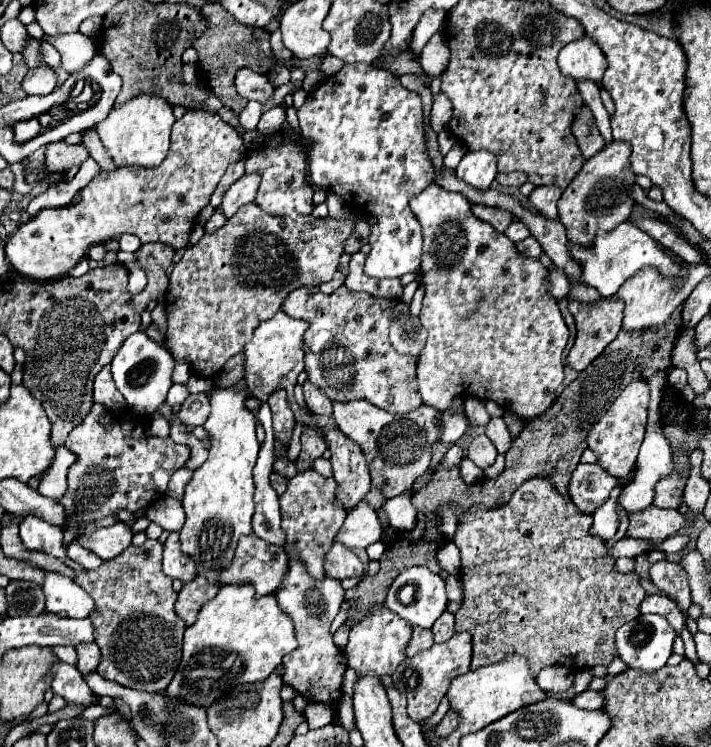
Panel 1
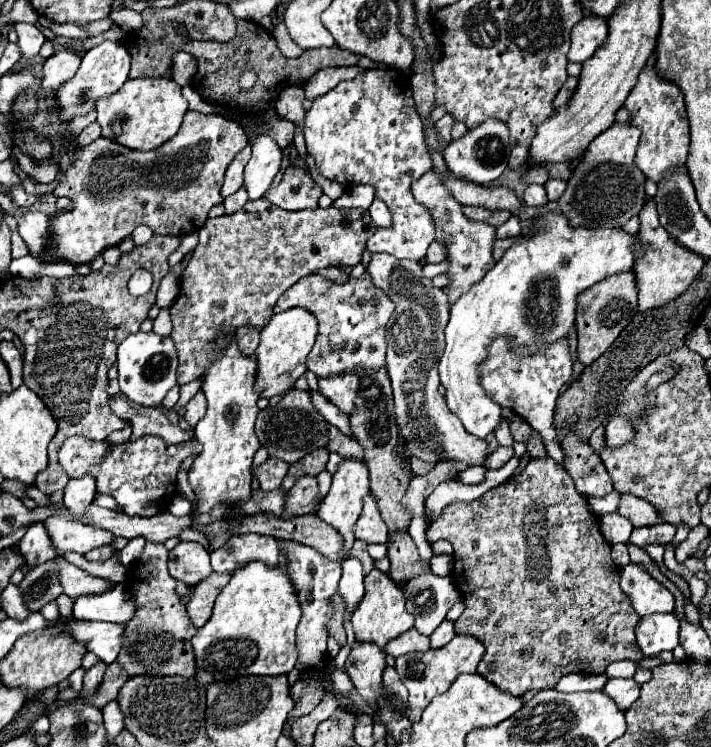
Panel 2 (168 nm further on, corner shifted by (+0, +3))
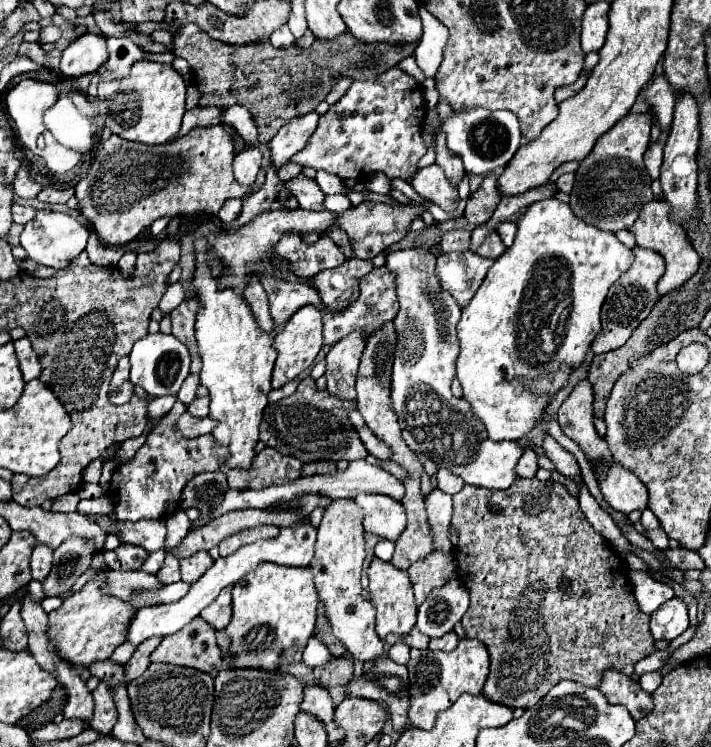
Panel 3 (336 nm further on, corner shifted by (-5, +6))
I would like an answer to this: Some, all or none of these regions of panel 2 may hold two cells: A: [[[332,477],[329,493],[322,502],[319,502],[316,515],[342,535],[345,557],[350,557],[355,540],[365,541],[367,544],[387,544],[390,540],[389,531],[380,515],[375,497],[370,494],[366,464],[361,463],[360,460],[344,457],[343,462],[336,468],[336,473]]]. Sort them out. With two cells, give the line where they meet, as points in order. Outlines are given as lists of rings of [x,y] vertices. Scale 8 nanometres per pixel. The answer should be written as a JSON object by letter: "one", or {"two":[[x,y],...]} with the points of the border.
{"A":{"two":[[369,494],[362,500],[360,514],[353,526],[353,533],[356,539]]}}

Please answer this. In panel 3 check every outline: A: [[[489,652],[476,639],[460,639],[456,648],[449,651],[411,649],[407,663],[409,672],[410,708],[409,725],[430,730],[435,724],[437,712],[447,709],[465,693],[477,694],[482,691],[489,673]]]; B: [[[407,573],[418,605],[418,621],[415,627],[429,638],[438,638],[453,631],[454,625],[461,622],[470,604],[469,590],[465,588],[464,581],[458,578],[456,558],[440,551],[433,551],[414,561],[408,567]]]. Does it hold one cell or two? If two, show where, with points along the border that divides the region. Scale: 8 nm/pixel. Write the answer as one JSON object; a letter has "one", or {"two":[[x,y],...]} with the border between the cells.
{"A":"one","B":{"two":[[457,578],[448,579],[443,584],[434,587],[419,605]]}}

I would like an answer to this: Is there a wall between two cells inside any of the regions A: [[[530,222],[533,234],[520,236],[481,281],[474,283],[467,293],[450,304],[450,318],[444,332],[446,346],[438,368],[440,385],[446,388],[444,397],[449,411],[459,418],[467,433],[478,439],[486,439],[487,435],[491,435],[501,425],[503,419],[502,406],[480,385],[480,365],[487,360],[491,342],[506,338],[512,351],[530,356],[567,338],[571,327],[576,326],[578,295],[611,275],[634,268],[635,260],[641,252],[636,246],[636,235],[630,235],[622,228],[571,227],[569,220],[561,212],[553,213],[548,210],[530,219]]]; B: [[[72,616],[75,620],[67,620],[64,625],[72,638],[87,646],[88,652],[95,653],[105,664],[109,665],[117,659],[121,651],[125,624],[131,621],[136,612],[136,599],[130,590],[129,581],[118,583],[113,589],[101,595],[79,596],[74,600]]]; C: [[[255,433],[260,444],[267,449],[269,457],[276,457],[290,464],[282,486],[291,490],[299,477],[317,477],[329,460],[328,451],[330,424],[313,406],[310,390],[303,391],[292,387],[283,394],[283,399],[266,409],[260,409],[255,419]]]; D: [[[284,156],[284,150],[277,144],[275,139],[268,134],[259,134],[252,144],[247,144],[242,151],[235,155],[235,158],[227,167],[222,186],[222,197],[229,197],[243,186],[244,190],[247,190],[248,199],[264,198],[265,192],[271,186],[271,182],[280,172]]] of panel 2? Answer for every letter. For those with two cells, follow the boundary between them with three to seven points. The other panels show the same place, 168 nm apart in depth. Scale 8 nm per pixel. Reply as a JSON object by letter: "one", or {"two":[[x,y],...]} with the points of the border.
{"A":"one","B":{"two":[[75,620],[102,620],[122,623],[124,625]]},"C":{"two":[[327,448],[317,448],[290,464]]},"D":{"two":[[252,144],[251,154],[243,169],[243,185]]}}

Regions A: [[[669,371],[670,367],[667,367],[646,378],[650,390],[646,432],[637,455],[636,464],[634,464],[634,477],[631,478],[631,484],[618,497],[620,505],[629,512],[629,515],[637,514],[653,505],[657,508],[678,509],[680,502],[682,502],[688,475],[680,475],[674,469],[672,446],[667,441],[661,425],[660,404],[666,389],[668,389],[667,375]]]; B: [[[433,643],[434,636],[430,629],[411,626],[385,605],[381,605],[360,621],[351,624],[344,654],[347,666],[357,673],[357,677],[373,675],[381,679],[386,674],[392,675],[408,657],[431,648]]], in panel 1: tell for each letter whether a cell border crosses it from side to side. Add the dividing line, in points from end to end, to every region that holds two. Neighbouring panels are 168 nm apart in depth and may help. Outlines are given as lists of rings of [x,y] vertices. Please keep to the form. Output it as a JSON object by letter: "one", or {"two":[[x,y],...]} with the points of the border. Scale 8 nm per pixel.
{"A":{"two":[[673,468],[670,473],[654,486],[654,504]]},"B":{"two":[[412,626],[411,637],[405,649],[407,657]]}}

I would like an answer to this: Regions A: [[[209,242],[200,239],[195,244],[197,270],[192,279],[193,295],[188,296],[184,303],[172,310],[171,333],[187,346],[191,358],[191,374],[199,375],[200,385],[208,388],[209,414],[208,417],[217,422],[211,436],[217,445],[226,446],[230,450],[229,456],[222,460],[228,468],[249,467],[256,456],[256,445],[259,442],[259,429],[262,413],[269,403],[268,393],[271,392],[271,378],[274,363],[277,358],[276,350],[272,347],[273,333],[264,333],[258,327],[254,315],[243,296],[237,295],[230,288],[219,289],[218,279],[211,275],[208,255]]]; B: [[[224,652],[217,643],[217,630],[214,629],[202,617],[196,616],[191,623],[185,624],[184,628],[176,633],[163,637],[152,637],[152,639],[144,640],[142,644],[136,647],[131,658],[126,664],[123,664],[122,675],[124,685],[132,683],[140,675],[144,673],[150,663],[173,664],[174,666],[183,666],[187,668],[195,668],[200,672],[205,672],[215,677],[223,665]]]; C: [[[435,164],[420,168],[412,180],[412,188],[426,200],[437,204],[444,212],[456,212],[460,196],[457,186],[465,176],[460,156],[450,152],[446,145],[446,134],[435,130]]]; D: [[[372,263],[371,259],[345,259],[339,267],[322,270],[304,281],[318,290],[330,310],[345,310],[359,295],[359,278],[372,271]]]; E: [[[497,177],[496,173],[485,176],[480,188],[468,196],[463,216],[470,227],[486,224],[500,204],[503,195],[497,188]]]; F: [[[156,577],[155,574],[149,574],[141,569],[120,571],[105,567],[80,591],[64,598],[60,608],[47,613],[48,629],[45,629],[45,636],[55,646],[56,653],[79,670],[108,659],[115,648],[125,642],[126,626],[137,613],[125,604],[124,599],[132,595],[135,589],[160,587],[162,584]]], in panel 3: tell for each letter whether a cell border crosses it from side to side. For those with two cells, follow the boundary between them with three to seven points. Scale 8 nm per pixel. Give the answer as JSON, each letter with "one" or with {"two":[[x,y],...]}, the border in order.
{"A":{"two":[[192,295],[200,304],[194,321],[196,349],[201,361],[199,374]]},"B":{"two":[[162,637],[159,644],[148,656],[151,662]]},"C":{"two":[[435,163],[445,175],[456,187]]},"D":"one","E":"one","F":{"two":[[102,571],[104,580],[100,585],[100,589],[109,595],[119,597],[123,601]]}}

